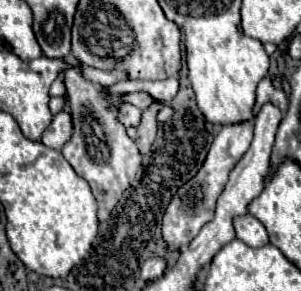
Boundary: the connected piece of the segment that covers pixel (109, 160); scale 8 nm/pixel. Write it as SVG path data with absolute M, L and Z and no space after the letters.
M76 68L66 70L66 98L72 106L74 134L72 140L62 148L62 154L70 162L74 172L90 184L92 194L98 202L98 220L104 222L110 218L124 190L134 180L134 174L142 162L140 152L136 144L126 136L126 128L116 120L116 112L108 110L102 86L84 80L80 70Z

